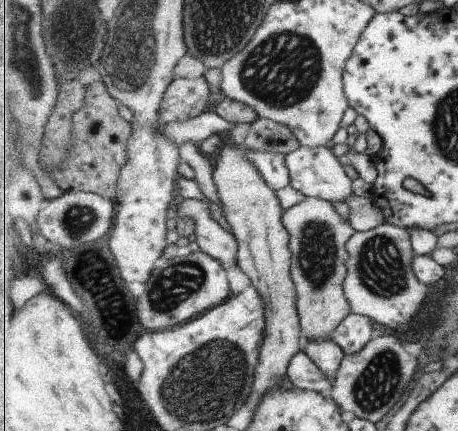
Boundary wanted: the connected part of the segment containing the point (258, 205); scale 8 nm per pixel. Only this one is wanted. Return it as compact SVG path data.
M230 137L215 154L213 182L225 219L238 240L238 265L266 300L265 340L248 400L248 408L255 413L270 392L281 388L284 377L286 382L291 360L302 351L301 318L298 316L298 298L291 272L293 253L290 249L290 232L286 230L285 209L277 192L262 178L262 172L250 158L246 146L235 143Z

